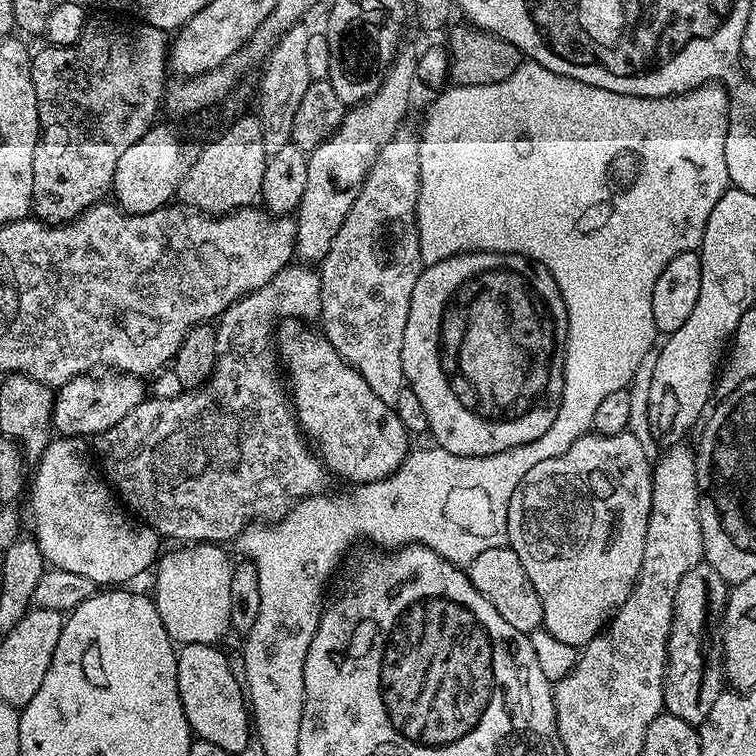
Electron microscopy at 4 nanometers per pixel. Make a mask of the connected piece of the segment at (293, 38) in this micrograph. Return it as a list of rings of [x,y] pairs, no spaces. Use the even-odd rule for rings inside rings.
[[[307,23],[288,25],[288,29],[280,35],[280,39],[271,45],[266,59],[263,61],[264,73],[260,76],[260,127],[264,129],[264,147],[269,153],[277,152],[291,141],[291,124],[295,111],[311,86],[313,78],[306,66],[306,42],[310,33]]]

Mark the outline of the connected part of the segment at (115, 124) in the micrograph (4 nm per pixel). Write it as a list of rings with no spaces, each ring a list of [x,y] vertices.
[[[96,16],[87,21],[78,38],[70,46],[44,46],[40,53],[31,57],[32,81],[34,82],[34,94],[38,102],[38,114],[40,115],[40,137],[34,146],[34,190],[32,191],[32,212],[35,219],[43,220],[45,224],[63,226],[83,216],[85,210],[101,203],[112,191],[112,179],[114,178],[114,166],[118,166],[118,158],[134,146],[148,129],[157,123],[156,111],[162,108],[162,101],[166,96],[166,83],[164,84],[164,71],[170,68],[170,36],[163,28],[155,28],[143,22],[131,24],[128,20],[111,20],[108,16]]]

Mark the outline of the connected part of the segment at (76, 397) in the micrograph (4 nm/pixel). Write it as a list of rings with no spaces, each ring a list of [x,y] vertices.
[[[112,370],[109,376],[85,374],[59,385],[52,406],[52,428],[60,436],[94,438],[113,428],[146,399],[144,384],[139,375]]]

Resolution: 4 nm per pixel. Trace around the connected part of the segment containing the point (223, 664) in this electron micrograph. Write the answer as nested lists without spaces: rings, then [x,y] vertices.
[[[185,644],[176,657],[178,694],[188,727],[199,739],[214,742],[230,754],[242,754],[248,749],[254,732],[250,727],[250,705],[241,681],[232,673],[219,647],[211,644]]]

